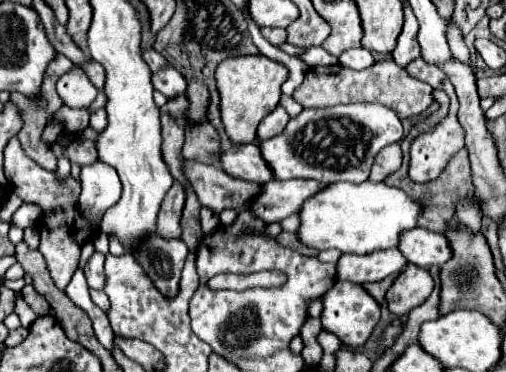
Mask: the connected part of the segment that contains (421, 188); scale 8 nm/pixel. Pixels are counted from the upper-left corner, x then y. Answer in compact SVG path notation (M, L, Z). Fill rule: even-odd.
M435 90L435 92L433 92L433 98L435 98L435 102L439 102L439 110L437 110L435 114L427 116L425 120L417 122L417 124L411 128L411 132L405 136L405 140L401 140L403 164L401 164L401 168L399 168L397 172L393 172L391 176L387 176L387 178L385 178L385 184L397 186L397 188L405 190L409 196L413 196L413 200L421 202L421 216L417 218L417 226L427 228L427 230L433 230L433 232L445 232L447 224L449 224L449 222L453 222L453 216L455 216L455 200L457 200L457 198L463 198L463 196L467 196L467 194L473 194L471 168L469 168L467 150L457 152L457 154L455 154L455 156L447 162L445 170L443 170L443 172L441 172L441 176L435 180L435 184L433 184L433 182L429 182L429 184L417 184L417 182L413 182L413 180L409 178L409 174L407 174L407 168L409 168L409 152L407 152L407 148L409 148L411 140L415 138L415 134L419 134L419 132L427 130L427 128L429 128L435 120L439 120L439 118L443 118L443 116L447 114L447 106L449 106L449 98L447 98L447 94L445 94L445 92L441 92L441 90ZM467 184L469 184L469 188L467 188ZM433 186L435 186L435 202L433 202Z

